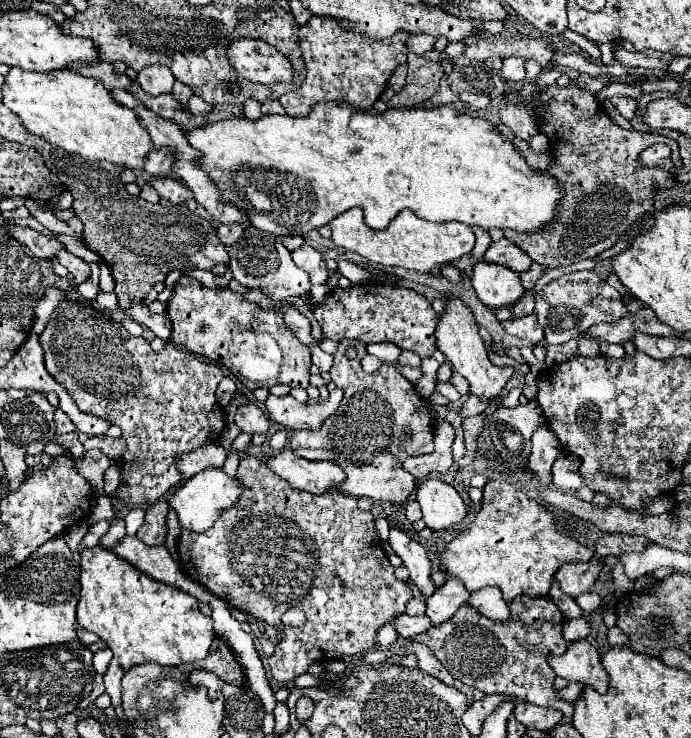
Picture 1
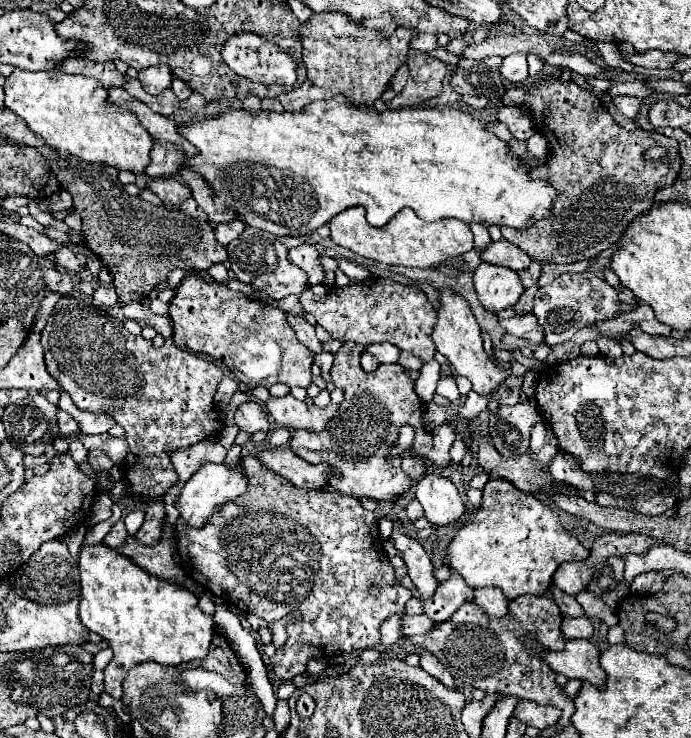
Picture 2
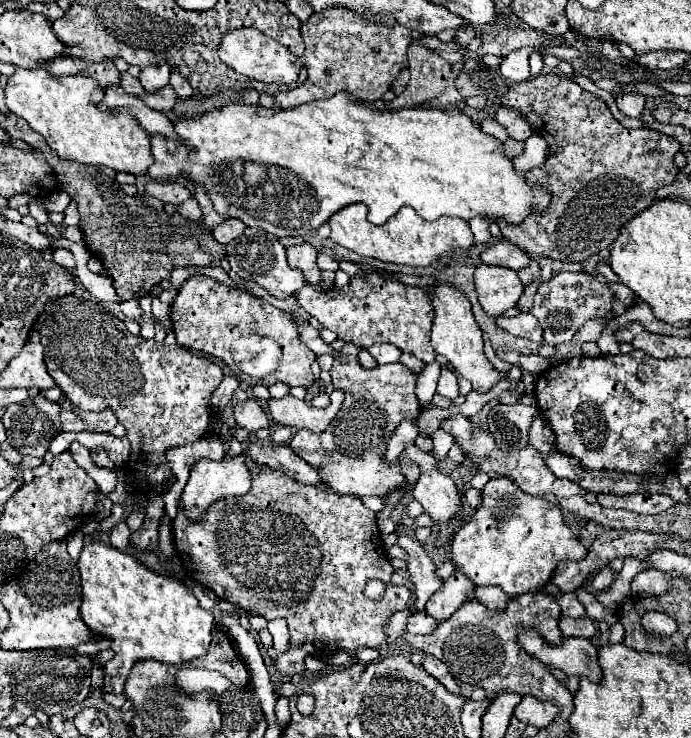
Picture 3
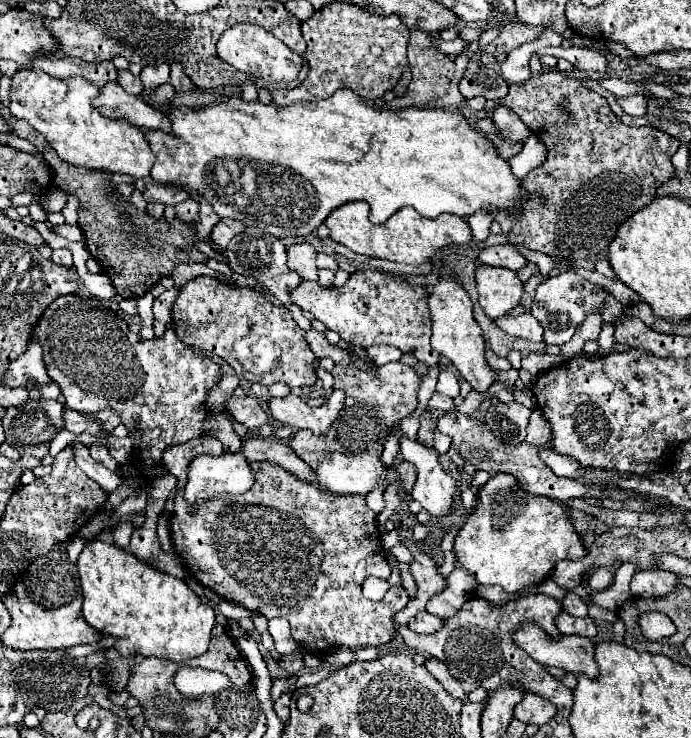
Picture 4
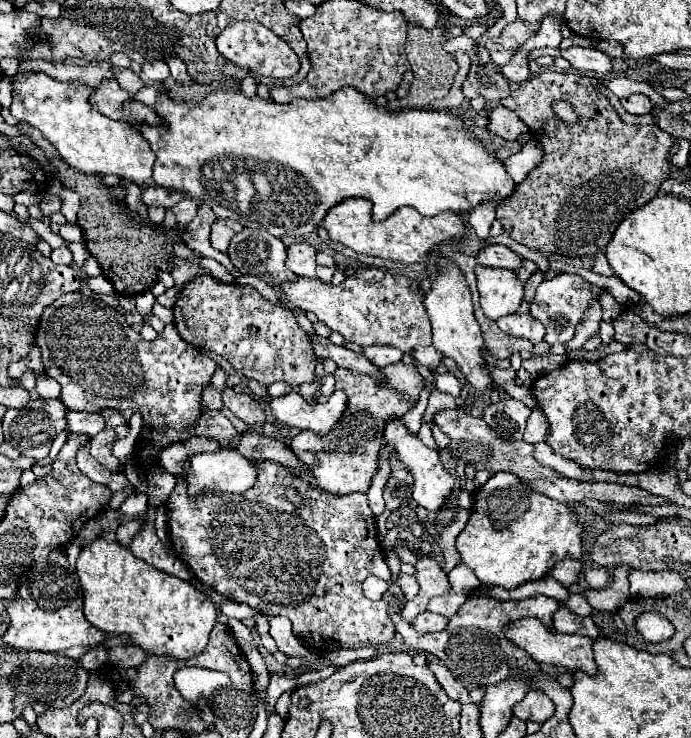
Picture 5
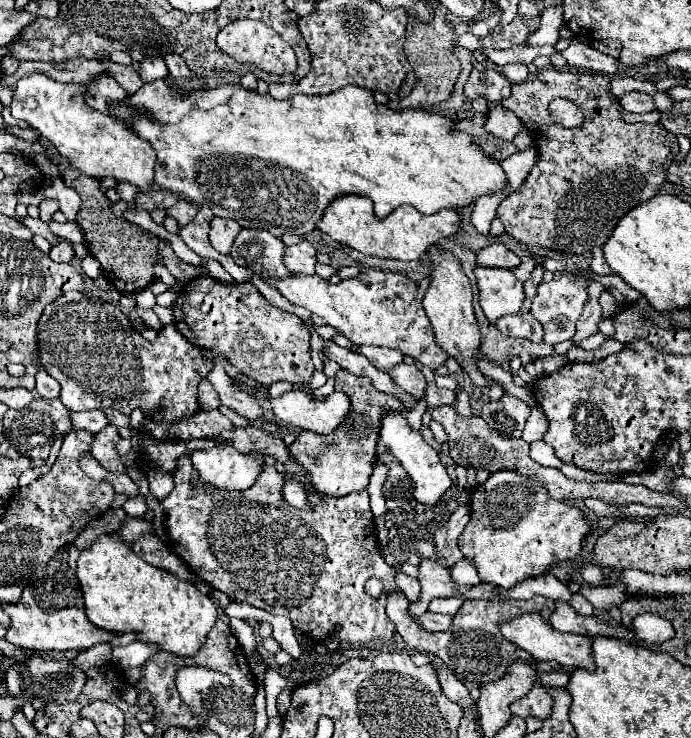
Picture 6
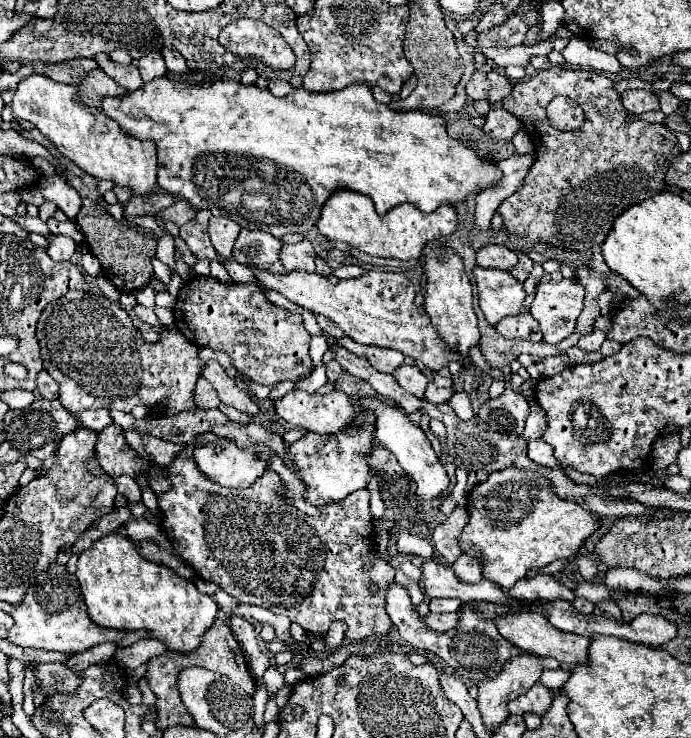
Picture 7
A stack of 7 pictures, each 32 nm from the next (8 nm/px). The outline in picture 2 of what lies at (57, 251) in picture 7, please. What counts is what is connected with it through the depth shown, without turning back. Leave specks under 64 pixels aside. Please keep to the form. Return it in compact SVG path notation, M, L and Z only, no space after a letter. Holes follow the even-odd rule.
M60 248L60 250L54 254L54 258L56 258L56 264L64 266L68 272L78 272L78 270L80 270L80 264L78 264L78 260L76 260L76 256L72 254L70 248Z

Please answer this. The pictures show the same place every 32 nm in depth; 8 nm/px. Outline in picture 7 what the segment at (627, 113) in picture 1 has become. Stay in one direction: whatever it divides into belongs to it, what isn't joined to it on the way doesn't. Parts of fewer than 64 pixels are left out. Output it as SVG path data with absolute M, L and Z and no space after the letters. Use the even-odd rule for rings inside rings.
M626 90L622 94L622 104L626 110L636 112L636 114L660 108L658 96L654 92L648 92L648 90Z

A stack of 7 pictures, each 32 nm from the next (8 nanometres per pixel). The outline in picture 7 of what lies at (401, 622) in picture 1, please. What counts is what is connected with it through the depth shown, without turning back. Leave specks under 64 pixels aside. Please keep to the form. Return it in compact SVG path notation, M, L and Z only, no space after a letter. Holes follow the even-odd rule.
M456 612L456 614L428 614L428 616L424 616L424 622L432 630L448 632L448 630L452 630L456 626L458 618L460 618L460 612Z

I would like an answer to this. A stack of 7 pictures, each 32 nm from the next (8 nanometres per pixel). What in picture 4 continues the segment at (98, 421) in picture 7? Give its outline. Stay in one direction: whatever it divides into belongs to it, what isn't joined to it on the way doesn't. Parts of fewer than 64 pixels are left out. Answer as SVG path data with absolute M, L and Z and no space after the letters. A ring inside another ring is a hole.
M66 410L64 412L64 428L74 432L74 434L86 432L86 434L92 434L92 436L102 432L100 424L96 424L90 418L86 418L86 414L80 414L80 412L74 412L74 410Z

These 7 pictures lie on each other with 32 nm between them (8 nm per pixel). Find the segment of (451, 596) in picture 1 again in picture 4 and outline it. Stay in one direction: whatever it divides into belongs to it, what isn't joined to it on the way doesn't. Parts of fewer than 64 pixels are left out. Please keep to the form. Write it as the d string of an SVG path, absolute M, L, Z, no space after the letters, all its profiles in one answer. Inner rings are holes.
M456 566L446 580L448 580L446 590L438 596L432 596L426 604L426 610L430 614L440 616L444 620L454 616L456 610L460 610L460 606L474 596L474 590L478 586L476 580L472 580L472 574L464 572L464 568L460 566Z

